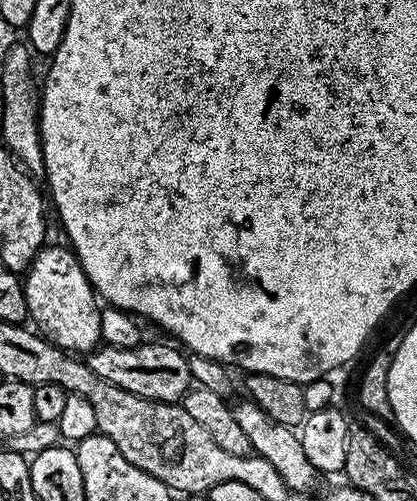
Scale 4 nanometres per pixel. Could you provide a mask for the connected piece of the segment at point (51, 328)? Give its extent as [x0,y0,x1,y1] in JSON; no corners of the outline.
[22,245,102,353]

